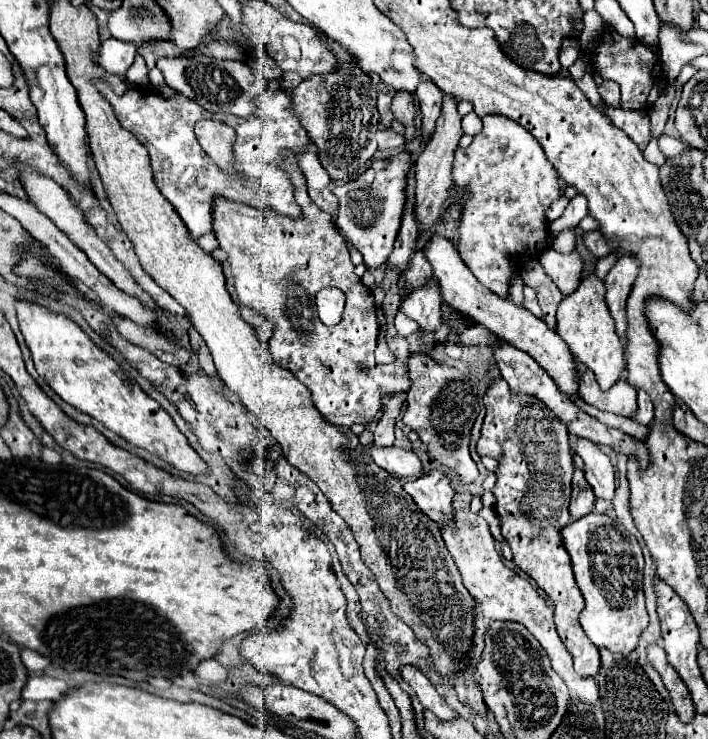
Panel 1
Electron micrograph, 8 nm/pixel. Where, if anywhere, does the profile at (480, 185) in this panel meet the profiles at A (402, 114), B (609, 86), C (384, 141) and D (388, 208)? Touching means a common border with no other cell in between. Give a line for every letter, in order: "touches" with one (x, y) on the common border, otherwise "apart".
A: apart
B: apart
C: apart
D: apart

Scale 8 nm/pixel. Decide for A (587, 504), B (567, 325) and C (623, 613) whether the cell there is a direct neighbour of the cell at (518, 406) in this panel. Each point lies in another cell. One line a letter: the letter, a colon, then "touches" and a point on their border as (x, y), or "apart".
A: touches (570, 495)
B: apart
C: touches (576, 585)

